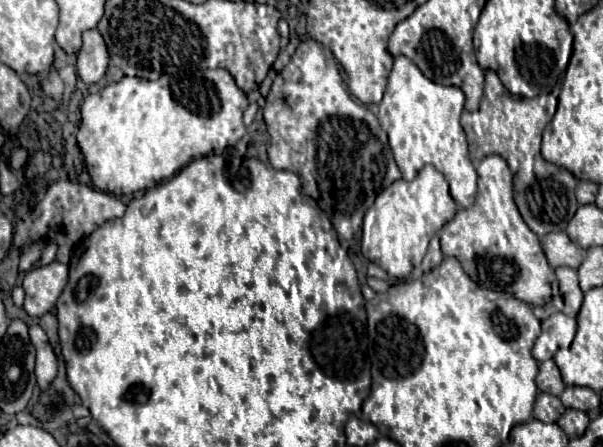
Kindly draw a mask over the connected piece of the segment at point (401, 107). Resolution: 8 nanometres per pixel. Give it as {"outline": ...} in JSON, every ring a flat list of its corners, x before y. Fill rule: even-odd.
{"outline":[[397,56,377,118,389,136,389,146,405,180,413,180,425,164,431,164,445,176,453,200,469,208,477,194,477,172,469,160,465,132,459,124,463,104,461,88,431,82,407,56]]}

